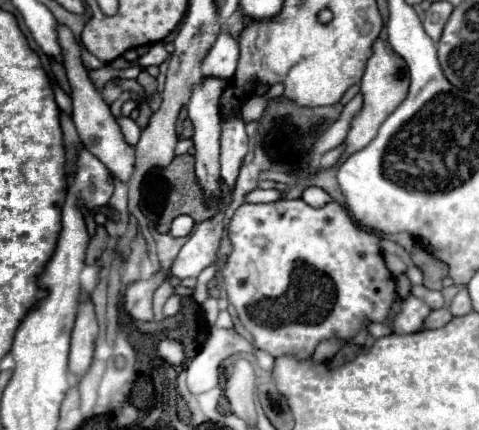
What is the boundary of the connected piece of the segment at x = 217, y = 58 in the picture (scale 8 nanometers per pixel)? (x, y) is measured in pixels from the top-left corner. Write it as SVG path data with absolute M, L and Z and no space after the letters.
M220 32L212 50L208 52L208 56L202 62L202 76L230 80L236 72L238 58L240 58L238 42L232 36Z

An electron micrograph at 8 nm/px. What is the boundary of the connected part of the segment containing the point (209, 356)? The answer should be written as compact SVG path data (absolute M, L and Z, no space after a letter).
M214 328L200 354L192 358L186 368L188 390L192 394L200 394L218 386L216 366L220 366L220 362L238 352L252 352L250 342L234 328Z

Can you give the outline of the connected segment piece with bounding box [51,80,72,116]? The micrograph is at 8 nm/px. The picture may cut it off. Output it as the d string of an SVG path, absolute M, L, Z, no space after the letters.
M51 80L52 89L54 94L56 94L56 102L58 102L58 108L64 112L64 114L68 114L68 116L72 116L72 100L70 100L70 96L60 88L60 86L54 83Z

